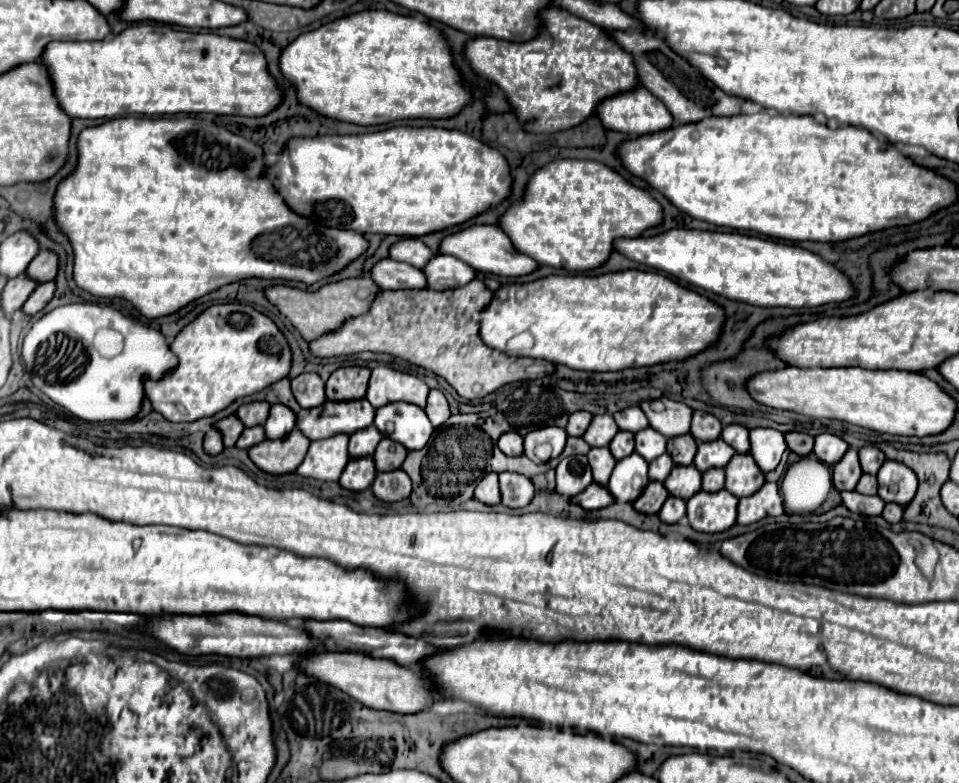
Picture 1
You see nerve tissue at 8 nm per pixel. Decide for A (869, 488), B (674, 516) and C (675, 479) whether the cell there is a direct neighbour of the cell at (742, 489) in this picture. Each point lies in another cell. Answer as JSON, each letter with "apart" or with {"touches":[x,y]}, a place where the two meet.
{"A":"apart","B":"apart","C":"apart"}

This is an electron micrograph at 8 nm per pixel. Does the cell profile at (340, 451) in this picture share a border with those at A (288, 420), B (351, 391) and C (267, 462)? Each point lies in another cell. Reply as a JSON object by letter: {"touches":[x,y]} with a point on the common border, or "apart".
{"A":"apart","B":"apart","C":{"touches":[303,457]}}

